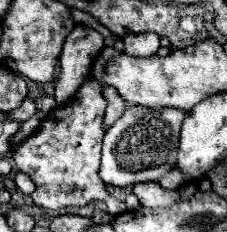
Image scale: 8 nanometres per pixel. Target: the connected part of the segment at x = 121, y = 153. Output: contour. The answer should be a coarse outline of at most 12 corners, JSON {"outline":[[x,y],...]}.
{"outline":[[128,107],[102,141],[100,179],[126,189],[174,165],[182,109]]}

